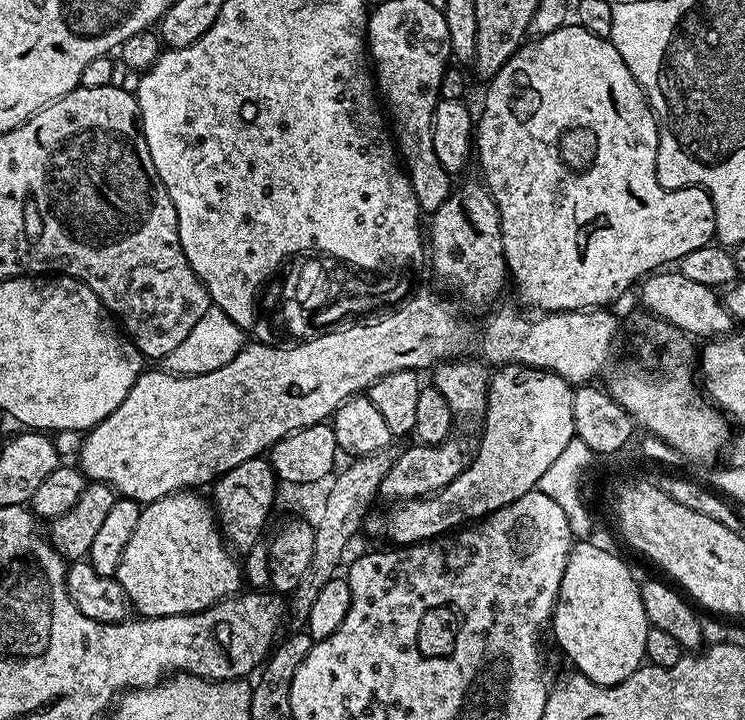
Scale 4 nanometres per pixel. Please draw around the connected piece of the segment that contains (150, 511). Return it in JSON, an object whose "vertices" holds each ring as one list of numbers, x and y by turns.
{"vertices":[[196,490,171,492,170,495,141,507,138,526,134,526,134,534,130,542,126,542,126,550,122,550,122,562,118,562,115,574,129,605,135,611,137,608,140,611,137,613,141,617,181,616,201,612,214,606,219,600,225,600,228,596,237,595,241,591,241,561,230,551,211,503,205,497,203,500,200,494]]}

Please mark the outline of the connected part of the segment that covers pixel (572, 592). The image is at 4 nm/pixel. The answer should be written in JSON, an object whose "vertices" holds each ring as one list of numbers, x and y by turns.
{"vertices":[[588,538,573,543,566,574,558,590,550,632,572,659,572,668,596,684,617,684,645,663,646,634,649,630,646,606,642,606,640,584,620,556,599,548]]}

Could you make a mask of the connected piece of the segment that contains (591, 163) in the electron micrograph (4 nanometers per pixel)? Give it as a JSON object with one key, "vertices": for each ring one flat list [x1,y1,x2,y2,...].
{"vertices":[[565,26,565,27,562,27,562,28,559,28,559,29,558,29,558,30,554,30,554,31,553,31,553,32,552,32,552,34,551,34,551,38,544,38,544,39,541,39,541,40,540,40,540,41,539,41,539,44,540,44,540,48,541,48,541,50,542,50,542,51,544,51,544,52,524,52,524,51,525,51,525,50,518,50,518,51,516,51,516,53,514,53,514,55,513,55,513,56,511,56,511,58,509,58,509,59,508,59,508,60,507,60,507,61,506,61,506,62,505,62,505,64,504,64,504,65,503,65,503,66,501,66,501,67,500,67,500,69,499,69,499,70,498,70,498,74,497,74,497,75,496,75,496,76,493,76,493,77,492,77,492,79,491,79,491,81,490,81,490,83,489,83,489,84,488,84,488,85,487,85,487,88,488,88,488,87,489,87,489,88,488,88,488,93,486,93,486,94,485,94,485,96,484,96,484,113,482,113,482,114,481,114,481,116,478,116,478,135,477,135,477,136,476,136,476,137,475,137,475,140,474,140,474,148,475,148,475,151,476,151,476,152,477,152,477,153,478,153,478,160,479,160,479,156,480,156,480,168,481,168,481,170,482,170,482,171,484,171,484,176,483,176,483,175,482,175,482,180,483,180,483,183,485,183,485,184,487,184,487,186,488,186,488,192,489,192,489,194,491,194,491,195,492,195,492,197,493,197,493,198,494,198,494,202,495,202,495,203,496,203,496,204,497,204,497,205,498,205,498,207,499,207,499,208,500,208,500,225,501,225,501,226,502,226,502,250,503,250,503,251,504,251,504,261,505,261,505,262,506,262,506,266,507,266,507,267,508,267,508,270,507,270,507,275,508,275,508,276,509,276,509,277,510,277,510,284,511,284,511,287,512,287,512,284,513,284,513,286,514,286,514,287,516,287,516,296,517,296,517,298,518,298,518,299,520,299,520,300,521,300,521,302,520,302,520,301,519,301,519,303,520,303,520,304,521,304,521,305,523,305,523,307,524,307,524,308,525,308,525,309,528,309,528,308,536,308,536,309,528,309,528,310,535,310,535,311,536,311,536,312,537,312,537,313,540,313,540,314,547,314,547,313,549,313,549,312,583,312,583,311,585,311,585,310,600,310,600,309,603,309,603,308,604,308,604,307,605,307,605,306,612,306,612,305,608,305,608,304,612,304,612,303,614,303,614,302,615,302,615,300,616,300,616,299,618,299,618,298,619,298,619,296,624,296,624,295,626,295,626,294,627,294,627,292,628,292,628,291,630,291,630,290,631,290,631,288,632,288,632,291,633,291,633,289,635,289,635,288,636,288,636,287,637,287,637,284,638,284,638,282,639,282,639,281,641,281,641,280,643,280,643,279,644,279,644,277,645,277,645,276,647,276,647,275,648,275,648,273,649,273,649,272,654,272,654,271,657,271,657,270,660,270,660,269,663,269,663,268,664,268,664,267,665,267,665,266,672,266,672,265,675,265,675,264,676,264,676,263,677,263,677,262,678,262,678,261,679,261,679,260,681,260,681,259,682,259,682,258,683,258,683,257,684,257,684,256,685,256,685,255,686,255,686,254,690,254,690,253,692,253,692,251,694,251,694,250,698,250,698,249,699,249,699,248,701,248,701,247,702,247,702,246,706,246,706,245,707,245,707,244,711,244,711,243,713,243,713,241,715,241,715,240,716,240,716,207,715,207,715,206,713,206,713,205,712,205,712,195,710,195,710,194,709,194,709,193,708,193,708,192,706,192,706,191,704,191,704,189,703,189,703,188,701,188,701,187,699,187,699,186,693,186,693,187,690,187,690,188,664,188,664,187,663,187,663,186,662,186,662,185,661,185,661,184,660,184,660,183,659,183,659,182,658,182,658,178,657,178,657,177,656,177,656,159,657,159,657,158,658,158,658,126,657,126,657,125,656,125,656,116,655,116,655,114,653,114,653,112,652,112,652,108,651,108,651,107,650,107,650,105,648,105,648,100,647,100,647,98,645,98,645,96,644,96,644,91,642,91,642,89,641,89,641,88,640,88,640,84,639,84,639,82,637,82,637,81,636,81,636,79,635,79,635,78,634,78,634,74,630,74,630,70,629,70,629,69,628,69,628,67,627,67,627,66,626,66,626,62,625,62,625,61,624,61,624,59,623,59,623,58,622,58,622,54,618,54,618,50,617,50,617,49,616,49,616,48,615,48,615,47,614,47,614,45,612,45,612,42,611,42,611,39,608,39,608,38,605,38,605,37,602,37,602,36,599,36,599,35,598,35,598,34,590,34,590,30,586,30,586,29,585,29,585,28,582,28,582,27,579,27,579,26]]}

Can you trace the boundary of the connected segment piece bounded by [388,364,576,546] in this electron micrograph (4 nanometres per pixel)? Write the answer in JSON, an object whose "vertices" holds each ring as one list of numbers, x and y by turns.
{"vertices":[[506,364,497,367,491,373,488,381,488,410,482,417,482,425,484,424,484,433,480,436,480,449,476,452,476,457,469,459,466,466,462,470,462,474,458,474,458,478,454,478,454,482,450,482,440,492,433,492,431,496,426,496,422,500,406,500,403,501,396,509,392,517,388,520,388,536,392,539,391,543,396,546,405,544,417,544,419,540,431,540,433,536,445,535,461,526,467,526,477,520,482,520,490,515,494,510,498,510,502,506,506,506,510,502,514,502,518,498,522,498,522,494,533,491,539,485,542,474,546,474,546,469,553,462,558,462,558,454,562,454,562,450,566,450,566,446,570,446,570,442,576,435,576,427,574,426,574,398,572,397,574,388,568,383,566,378,562,378,553,372,547,372,542,368,531,368,525,364]]}

